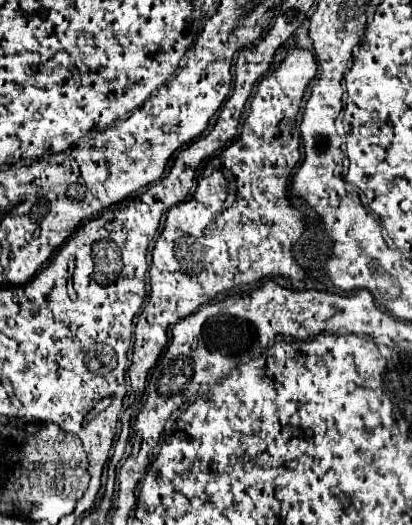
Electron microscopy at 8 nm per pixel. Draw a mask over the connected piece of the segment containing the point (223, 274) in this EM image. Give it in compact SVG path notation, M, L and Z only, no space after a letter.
M304 49L288 51L280 69L268 73L260 81L258 93L252 99L252 107L242 125L240 137L234 141L234 145L230 145L222 155L218 155L210 163L208 175L202 175L198 179L196 193L188 201L182 201L168 211L164 229L152 249L154 263L150 269L150 299L148 305L142 309L134 331L134 355L128 369L134 395L144 393L146 375L166 345L166 333L170 325L192 315L200 305L212 301L218 293L230 287L258 283L264 277L272 275L284 275L296 281L304 277L304 269L296 263L292 255L292 245L304 231L304 223L298 211L290 205L288 177L300 161L300 139L294 131L296 115L300 111L304 91L308 83L316 77L316 73L318 65L312 53Z

